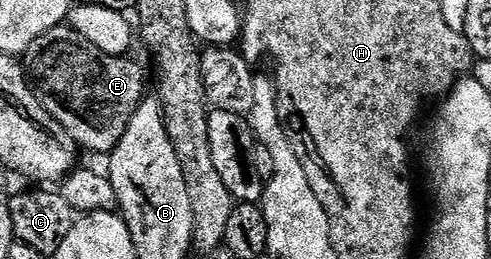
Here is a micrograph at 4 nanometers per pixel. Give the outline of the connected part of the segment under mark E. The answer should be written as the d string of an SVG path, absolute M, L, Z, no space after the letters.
M69 25L48 29L24 52L24 70L40 105L73 137L83 152L109 153L124 137L132 113L148 91L148 79L130 57L109 55L84 41Z

